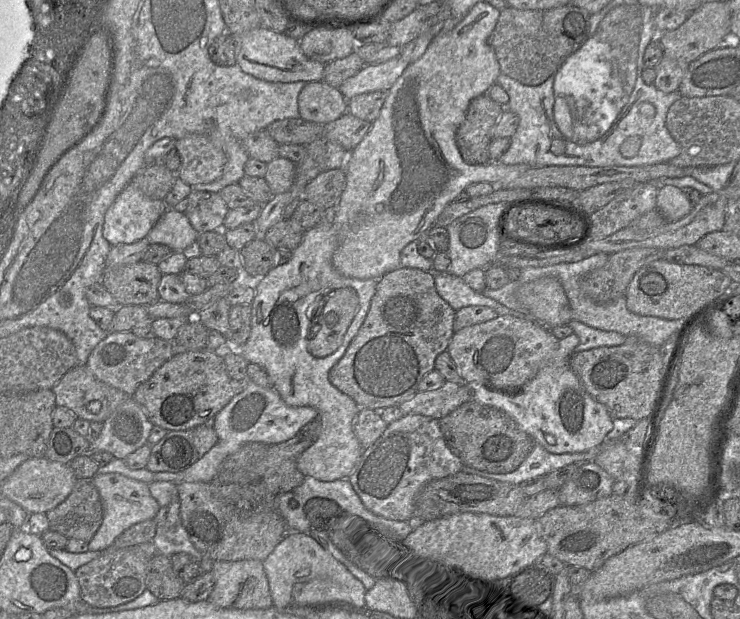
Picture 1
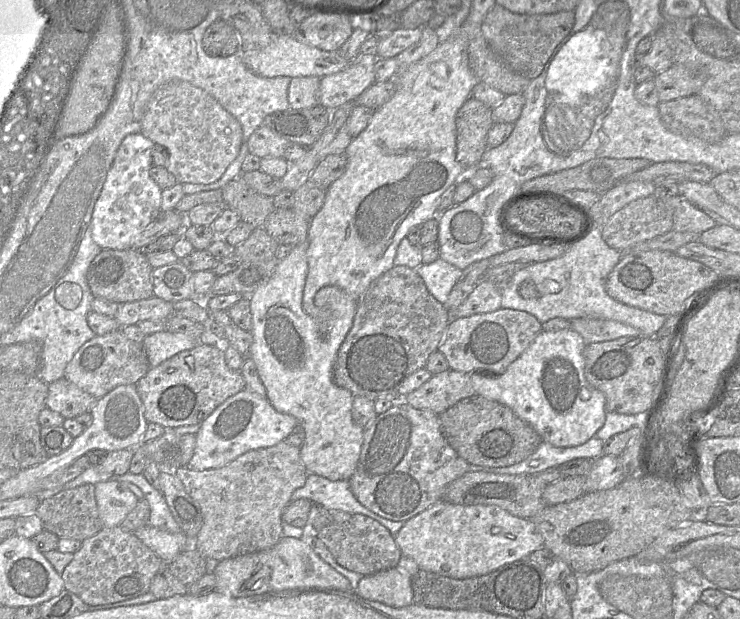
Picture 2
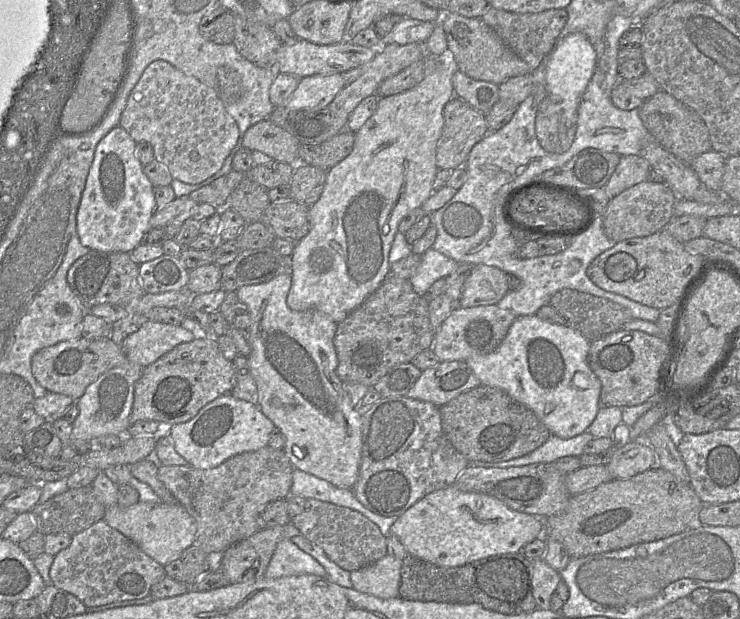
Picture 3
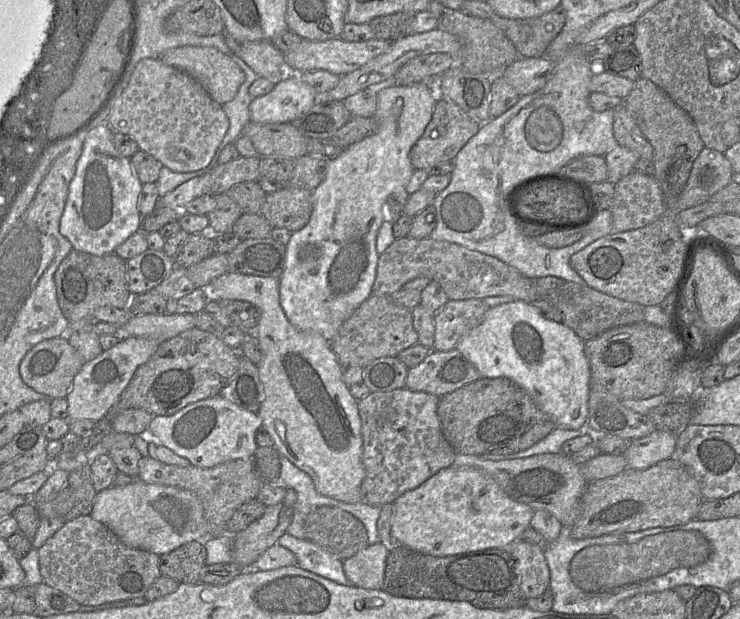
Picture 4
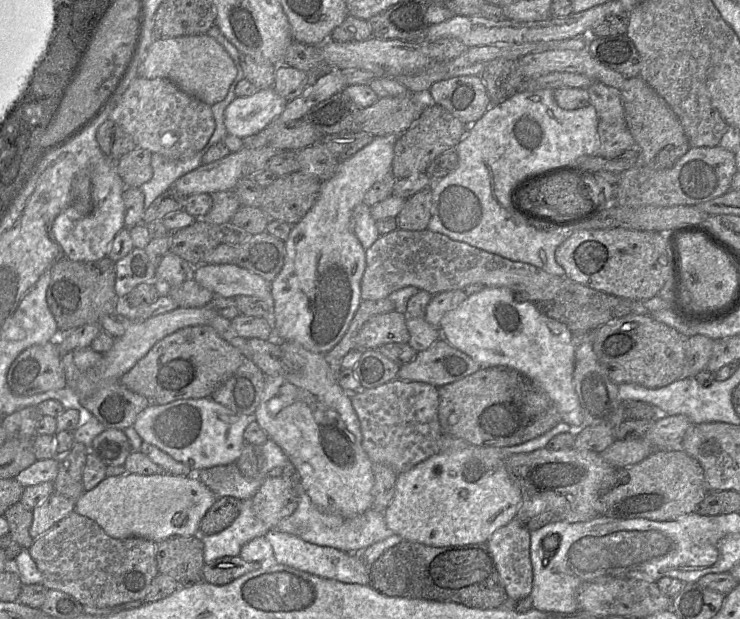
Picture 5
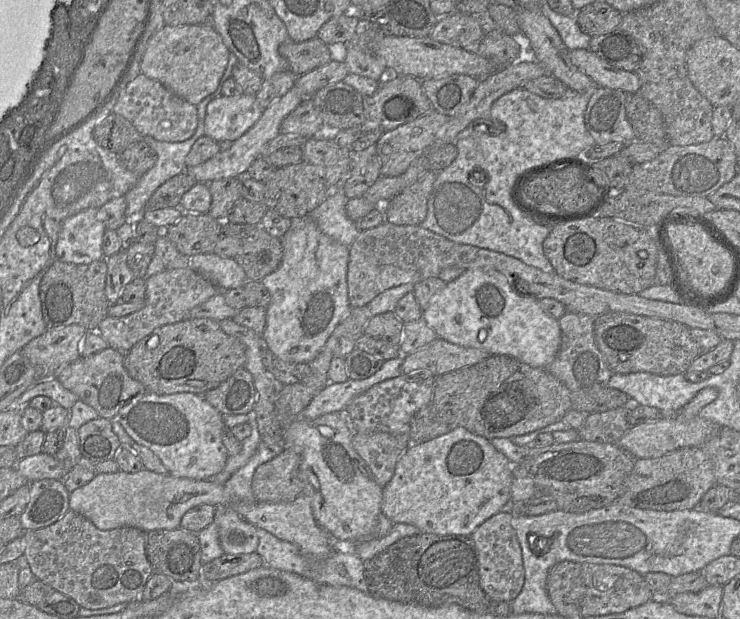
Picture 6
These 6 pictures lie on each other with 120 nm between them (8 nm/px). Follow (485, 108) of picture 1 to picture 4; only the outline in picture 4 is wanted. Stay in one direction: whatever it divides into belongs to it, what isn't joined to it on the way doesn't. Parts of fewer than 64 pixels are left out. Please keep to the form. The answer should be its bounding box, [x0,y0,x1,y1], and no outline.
[410,98,481,170]

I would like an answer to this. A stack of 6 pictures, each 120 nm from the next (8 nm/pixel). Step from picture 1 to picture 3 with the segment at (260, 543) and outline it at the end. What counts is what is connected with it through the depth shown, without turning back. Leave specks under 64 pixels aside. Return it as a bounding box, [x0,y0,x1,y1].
[130,447,294,553]

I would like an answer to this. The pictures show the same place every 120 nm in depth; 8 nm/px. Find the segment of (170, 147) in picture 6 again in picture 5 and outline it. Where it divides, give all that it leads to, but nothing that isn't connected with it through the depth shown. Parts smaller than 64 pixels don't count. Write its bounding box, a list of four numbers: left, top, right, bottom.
[139,153,203,209]

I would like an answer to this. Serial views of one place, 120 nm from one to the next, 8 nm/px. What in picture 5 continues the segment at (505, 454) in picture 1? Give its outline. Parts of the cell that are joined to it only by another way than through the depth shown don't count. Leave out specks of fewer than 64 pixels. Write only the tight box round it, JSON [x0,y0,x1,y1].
[438,366,562,448]

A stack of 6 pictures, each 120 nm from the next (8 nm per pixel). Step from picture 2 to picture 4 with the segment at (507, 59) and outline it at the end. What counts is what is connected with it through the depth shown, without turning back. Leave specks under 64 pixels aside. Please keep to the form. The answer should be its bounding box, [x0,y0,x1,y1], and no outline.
[490,4,566,58]

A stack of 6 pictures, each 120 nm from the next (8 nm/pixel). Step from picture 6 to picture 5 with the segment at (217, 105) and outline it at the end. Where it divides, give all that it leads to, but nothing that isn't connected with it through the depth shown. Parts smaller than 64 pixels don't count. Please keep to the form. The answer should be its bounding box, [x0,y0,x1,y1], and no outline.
[225,87,288,139]

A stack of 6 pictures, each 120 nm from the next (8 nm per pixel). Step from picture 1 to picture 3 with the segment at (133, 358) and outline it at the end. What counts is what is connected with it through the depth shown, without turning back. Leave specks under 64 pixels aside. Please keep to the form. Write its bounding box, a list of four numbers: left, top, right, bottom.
[31,339,127,400]

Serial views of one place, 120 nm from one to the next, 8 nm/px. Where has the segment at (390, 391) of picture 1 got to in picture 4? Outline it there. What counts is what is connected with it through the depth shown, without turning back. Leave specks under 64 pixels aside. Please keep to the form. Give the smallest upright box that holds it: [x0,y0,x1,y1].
[330,294,418,370]

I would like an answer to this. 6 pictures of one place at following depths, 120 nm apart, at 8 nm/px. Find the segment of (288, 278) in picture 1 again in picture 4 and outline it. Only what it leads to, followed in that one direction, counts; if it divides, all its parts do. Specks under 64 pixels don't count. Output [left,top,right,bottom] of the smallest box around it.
[209,272,365,503]

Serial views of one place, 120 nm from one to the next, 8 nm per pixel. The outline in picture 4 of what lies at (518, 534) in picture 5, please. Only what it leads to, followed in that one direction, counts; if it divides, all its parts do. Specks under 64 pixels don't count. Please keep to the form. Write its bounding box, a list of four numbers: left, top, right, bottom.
[501,539,550,599]

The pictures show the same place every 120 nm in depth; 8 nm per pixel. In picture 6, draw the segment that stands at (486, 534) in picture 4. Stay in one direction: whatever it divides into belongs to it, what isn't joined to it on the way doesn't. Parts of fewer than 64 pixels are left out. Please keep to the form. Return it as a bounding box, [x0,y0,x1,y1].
[382,427,512,537]

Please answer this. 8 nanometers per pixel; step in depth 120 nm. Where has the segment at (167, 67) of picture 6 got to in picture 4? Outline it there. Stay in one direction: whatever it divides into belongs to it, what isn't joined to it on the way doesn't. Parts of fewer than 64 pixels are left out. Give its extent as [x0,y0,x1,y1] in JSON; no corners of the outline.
[152,46,245,105]

